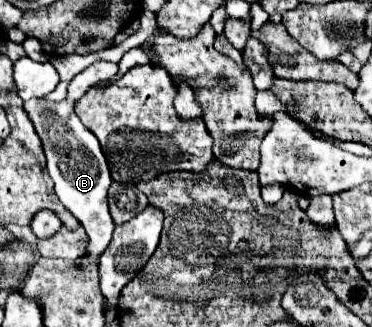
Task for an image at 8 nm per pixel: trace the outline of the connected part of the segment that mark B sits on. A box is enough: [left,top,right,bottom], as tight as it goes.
[25,61,119,259]

